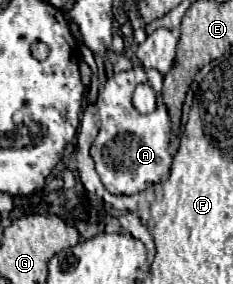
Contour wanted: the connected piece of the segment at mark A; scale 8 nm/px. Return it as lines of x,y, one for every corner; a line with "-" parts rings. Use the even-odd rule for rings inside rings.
134,65
130,71
122,71
108,79
98,91
96,105
102,127
92,145
92,153
98,153
104,163
106,171
100,173
100,181
112,195
134,195
152,183
164,181
170,173
172,157
168,155
168,111
156,111
152,115
138,113
132,105
132,91
140,83
146,83
146,71
142,65

